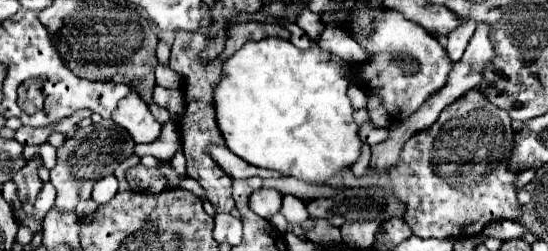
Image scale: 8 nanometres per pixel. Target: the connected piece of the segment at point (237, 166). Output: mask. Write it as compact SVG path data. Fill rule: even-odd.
M211 145L209 155L223 167L223 171L231 177L231 179L249 179L253 175L263 177L263 179L277 179L283 177L283 173L271 173L267 169L259 169L255 165L249 165L247 161L243 161L241 157L237 157L235 153L231 153L227 147L215 147Z

